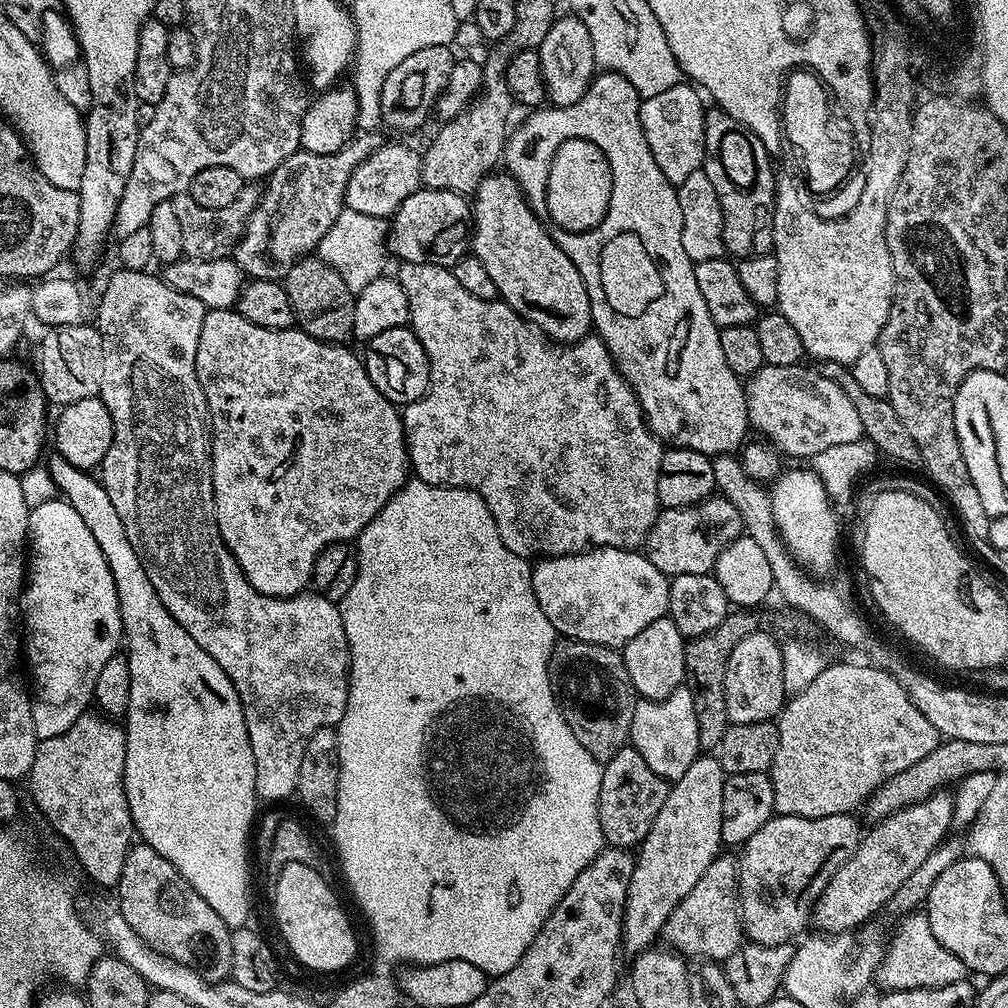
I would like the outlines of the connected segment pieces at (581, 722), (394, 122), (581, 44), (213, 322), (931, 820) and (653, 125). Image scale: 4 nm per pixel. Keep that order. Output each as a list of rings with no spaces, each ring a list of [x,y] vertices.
[[[557,639],[548,663],[552,693],[574,738],[594,759],[606,762],[629,743],[638,697],[632,690],[623,655],[605,644]]]
[[[447,44],[420,46],[418,50],[414,50],[414,54],[410,54],[410,58],[398,62],[398,66],[394,66],[390,74],[386,74],[386,82],[382,82],[382,124],[385,129],[388,127],[396,132],[412,132],[415,128],[422,127],[427,122],[428,116],[430,120],[436,106],[436,99],[442,94],[450,78],[450,70],[454,70],[457,62],[457,57],[452,56],[451,51],[453,52],[453,49]]]
[[[571,14],[565,16],[557,17],[538,49],[546,100],[557,108],[565,108],[581,100],[597,71],[593,43],[585,23]]]
[[[209,308],[204,313],[202,334],[196,351],[196,373],[208,403],[216,525],[250,586],[267,596],[289,597],[305,591],[309,587],[314,562],[320,551],[331,544],[355,541],[360,531],[379,514],[382,506],[410,476],[401,413],[397,405],[391,404],[370,382],[363,359],[357,353],[355,356],[348,348],[339,343],[320,341],[296,326],[281,332],[254,326],[254,322],[246,322],[246,318],[242,318],[242,314],[238,314],[235,308]]]
[[[947,791],[935,792],[917,804],[900,808],[884,820],[873,823],[872,829],[860,837],[854,854],[830,878],[826,890],[816,900],[810,917],[820,934],[848,932],[867,925],[875,912],[885,911],[898,888],[914,873],[930,852],[943,843],[953,825],[954,800]]]
[[[681,82],[670,90],[662,90],[662,94],[645,96],[640,102],[640,121],[644,137],[650,146],[650,154],[654,154],[658,170],[662,170],[668,181],[677,186],[686,182],[690,174],[701,171],[704,163],[706,105],[700,101],[699,95],[701,93],[691,83]]]

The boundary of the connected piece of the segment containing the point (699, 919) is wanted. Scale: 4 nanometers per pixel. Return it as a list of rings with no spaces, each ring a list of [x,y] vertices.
[[[727,854],[716,857],[710,866],[706,866],[706,874],[694,882],[694,890],[678,902],[674,914],[664,924],[662,933],[665,940],[675,951],[685,958],[699,958],[723,962],[738,950],[745,939],[743,928],[740,927],[740,901],[736,873],[738,864]]]

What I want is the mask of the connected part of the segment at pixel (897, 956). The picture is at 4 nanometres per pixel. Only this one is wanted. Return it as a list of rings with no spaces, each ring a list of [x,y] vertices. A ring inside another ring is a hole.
[[[915,910],[908,915],[901,915],[896,933],[890,936],[884,951],[884,958],[876,972],[875,983],[881,989],[893,992],[894,990],[914,990],[915,988],[937,988],[946,986],[950,982],[965,979],[966,969],[962,958],[950,954],[938,938],[934,938],[934,930],[930,930],[928,913],[924,910]]]

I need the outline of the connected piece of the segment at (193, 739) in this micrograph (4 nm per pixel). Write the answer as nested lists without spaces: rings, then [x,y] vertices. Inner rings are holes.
[[[58,454],[50,456],[47,457],[47,460],[49,460],[46,460],[46,467],[49,474],[54,478],[57,493],[67,500],[70,506],[74,506],[74,510],[78,510],[78,514],[82,514],[82,522],[86,522],[90,534],[94,534],[94,542],[98,542],[98,546],[110,566],[110,574],[114,574],[114,586],[120,603],[122,640],[126,648],[128,644],[126,655],[130,666],[130,702],[126,713],[128,741],[126,742],[126,766],[124,767],[124,793],[128,799],[133,829],[138,833],[139,839],[143,843],[149,844],[154,850],[158,850],[158,854],[162,854],[162,858],[166,858],[166,862],[174,865],[178,874],[182,874],[182,878],[186,878],[186,882],[190,882],[190,886],[194,886],[194,890],[198,890],[198,894],[202,894],[202,898],[206,898],[206,902],[210,902],[214,914],[218,914],[218,918],[222,918],[222,922],[226,922],[229,929],[238,929],[249,923],[250,918],[248,916],[253,915],[254,912],[254,908],[248,905],[248,900],[244,900],[244,892],[245,887],[250,883],[250,876],[248,876],[248,831],[252,828],[252,819],[256,816],[256,804],[258,805],[254,750],[250,746],[250,738],[246,730],[240,699],[230,682],[230,678],[222,670],[222,666],[218,666],[218,662],[214,662],[214,658],[210,658],[210,654],[206,654],[206,650],[202,650],[202,646],[198,646],[198,642],[194,642],[194,638],[190,638],[190,634],[186,634],[186,630],[182,630],[182,626],[170,614],[170,610],[166,610],[166,606],[162,606],[162,602],[138,558],[138,554],[134,554],[134,546],[130,546],[130,538],[126,538],[126,526],[122,526],[122,518],[118,518],[118,510],[114,510],[114,506],[110,502],[110,494],[106,494],[106,490],[101,486],[99,479],[91,471],[78,466],[70,466],[70,462],[66,462]]]

